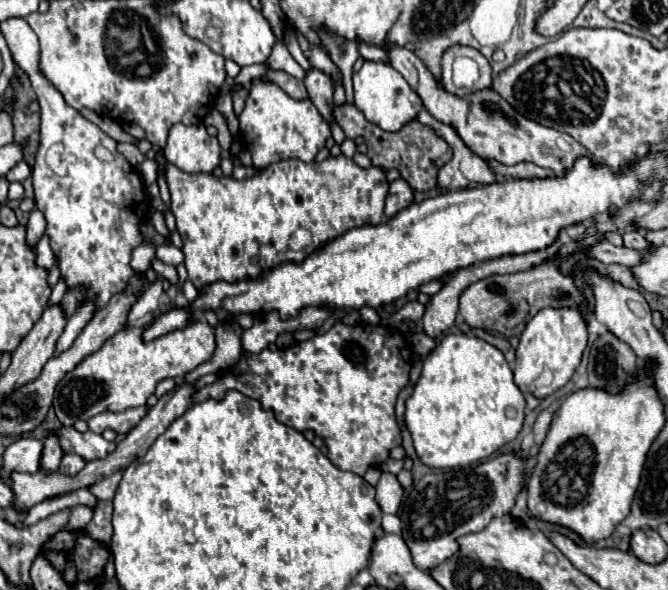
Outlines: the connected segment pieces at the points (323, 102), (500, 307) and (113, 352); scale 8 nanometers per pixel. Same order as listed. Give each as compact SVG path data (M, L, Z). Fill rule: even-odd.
M310 68L304 74L304 84L306 84L306 90L310 92L312 104L318 108L318 112L330 124L332 138L336 140L336 144L342 144L346 136L344 136L342 128L338 126L338 122L336 122L336 118L332 114L332 106L330 106L332 104L332 94L334 94L334 88L336 88L336 82L326 72L322 72L318 68Z
M592 220L582 240L570 240L568 244L560 248L560 252L556 254L556 262L546 260L540 266L526 272L504 274L504 276L494 274L494 276L488 276L484 280L470 284L462 292L460 306L458 306L464 322L472 328L482 328L486 332L496 330L498 334L504 334L510 338L510 336L520 336L526 322L542 308L548 308L548 306L550 308L562 308L562 306L578 308L584 302L584 298L580 296L576 288L575 278L560 272L560 264L566 262L568 254L572 254L574 250L580 250L582 246L592 246L596 240L598 240L598 228L596 228L596 220Z
M196 318L184 330L174 330L146 344L142 342L142 330L144 328L120 330L58 382L52 408L64 426L72 426L76 420L90 420L100 412L122 412L144 406L160 380L182 378L198 364L210 360L216 350L214 330Z

